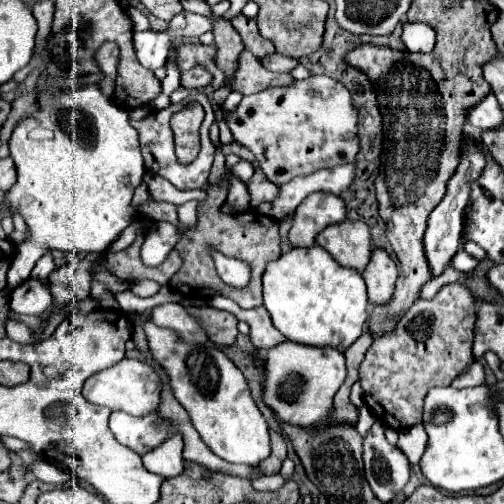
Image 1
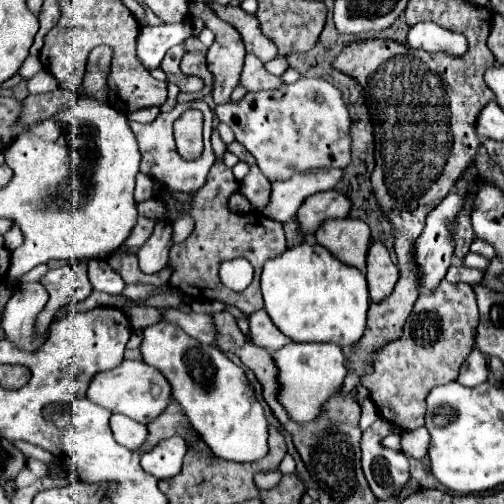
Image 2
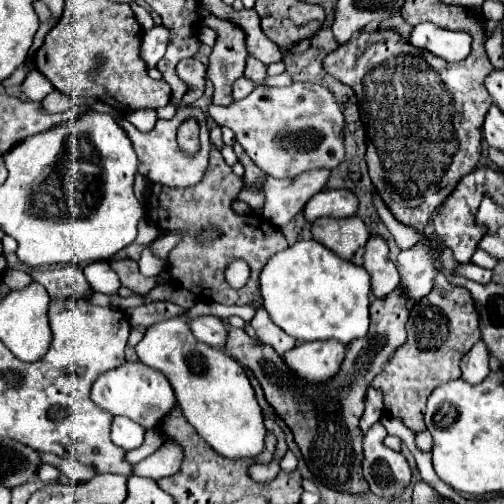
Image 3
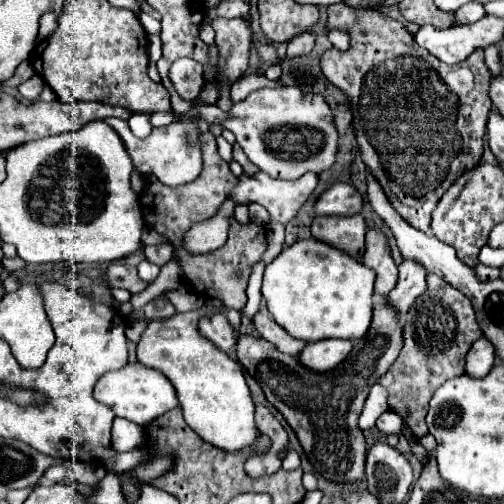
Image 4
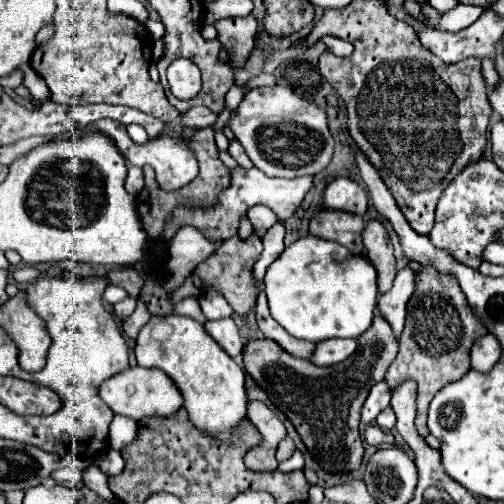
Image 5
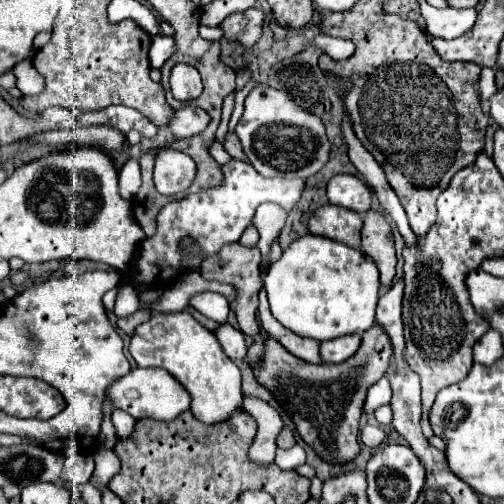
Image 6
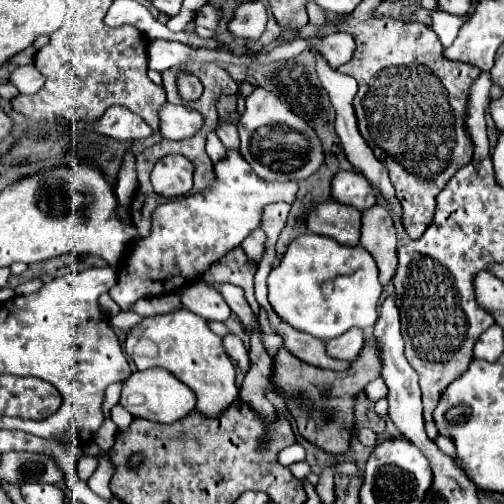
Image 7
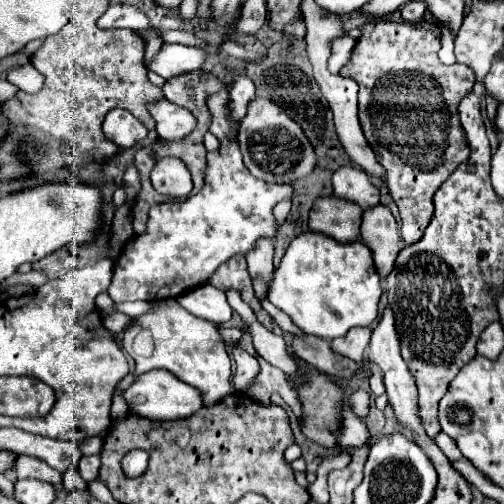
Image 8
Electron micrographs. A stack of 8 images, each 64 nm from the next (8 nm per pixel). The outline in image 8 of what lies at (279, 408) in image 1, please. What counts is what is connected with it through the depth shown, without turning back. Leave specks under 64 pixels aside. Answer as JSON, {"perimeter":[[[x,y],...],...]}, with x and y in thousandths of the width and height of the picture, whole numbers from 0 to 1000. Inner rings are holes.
{"perimeter":[[[698,651],[687,667],[663,671],[655,679],[655,687],[663,698],[671,698],[694,714],[718,718],[730,679],[734,679],[734,651]]]}

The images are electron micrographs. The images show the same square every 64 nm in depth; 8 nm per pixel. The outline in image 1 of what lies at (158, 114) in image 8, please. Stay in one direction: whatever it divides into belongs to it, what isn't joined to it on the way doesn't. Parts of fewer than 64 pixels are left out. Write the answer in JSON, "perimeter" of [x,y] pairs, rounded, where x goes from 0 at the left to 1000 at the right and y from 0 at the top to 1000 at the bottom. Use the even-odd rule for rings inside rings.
{"perimeter":[[[643,147],[484,190],[448,242],[464,278],[508,310],[524,349],[548,369],[583,349],[702,321],[714,302],[710,218],[698,206],[698,187],[679,163]]]}

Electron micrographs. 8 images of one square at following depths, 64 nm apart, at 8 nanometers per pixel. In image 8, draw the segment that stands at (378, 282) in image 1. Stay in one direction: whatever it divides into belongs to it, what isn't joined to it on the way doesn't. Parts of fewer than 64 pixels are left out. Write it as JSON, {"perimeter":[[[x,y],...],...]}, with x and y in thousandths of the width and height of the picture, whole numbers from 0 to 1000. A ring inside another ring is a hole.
{"perimeter":[[[750,405],[742,413],[722,417],[714,476],[734,492],[746,536],[762,556],[762,548],[778,540],[786,524],[786,508],[794,500],[794,488],[790,488],[794,460],[774,413]]]}

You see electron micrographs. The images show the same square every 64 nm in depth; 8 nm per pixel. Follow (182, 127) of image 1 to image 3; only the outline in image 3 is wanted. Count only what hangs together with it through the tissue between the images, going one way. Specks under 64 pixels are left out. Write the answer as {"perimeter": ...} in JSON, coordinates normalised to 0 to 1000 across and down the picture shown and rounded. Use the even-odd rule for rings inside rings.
{"perimeter":[[[369,234],[357,250],[353,250],[353,290],[365,306],[387,306],[397,298],[397,250],[389,242],[389,234]]]}

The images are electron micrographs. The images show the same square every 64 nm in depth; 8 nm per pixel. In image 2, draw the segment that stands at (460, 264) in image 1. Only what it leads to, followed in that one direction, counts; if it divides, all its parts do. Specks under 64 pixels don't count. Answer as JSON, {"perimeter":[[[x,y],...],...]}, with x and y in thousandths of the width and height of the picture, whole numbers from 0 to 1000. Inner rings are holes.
{"perimeter":[[[929,500],[921,512],[917,512],[917,528],[925,528],[925,532],[948,532],[948,536],[960,536],[964,528],[968,528],[968,516],[956,508],[944,508],[944,504],[937,504],[937,500]]]}

